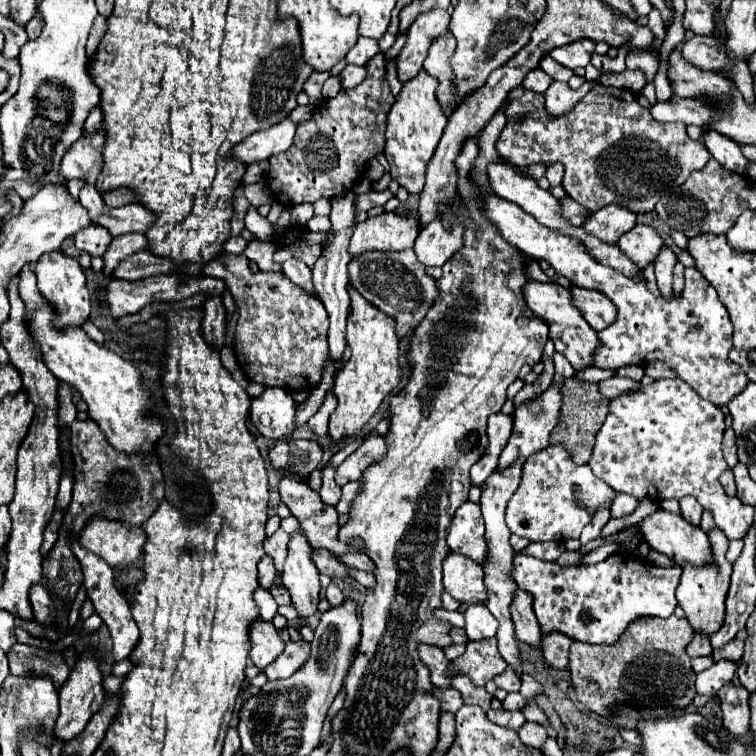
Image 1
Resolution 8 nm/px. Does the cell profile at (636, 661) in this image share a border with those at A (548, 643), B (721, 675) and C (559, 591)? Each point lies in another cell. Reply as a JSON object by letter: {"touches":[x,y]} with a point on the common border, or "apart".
{"A":{"touches":[568,654]},"B":{"touches":[695,684]},"C":{"touches":[623,632]}}

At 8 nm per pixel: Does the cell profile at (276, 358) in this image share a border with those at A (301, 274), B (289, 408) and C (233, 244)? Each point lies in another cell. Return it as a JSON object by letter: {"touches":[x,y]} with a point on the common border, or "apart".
{"A":{"touches":[297,285]},"B":{"touches":[279,387]},"C":{"touches":[232,253]}}

